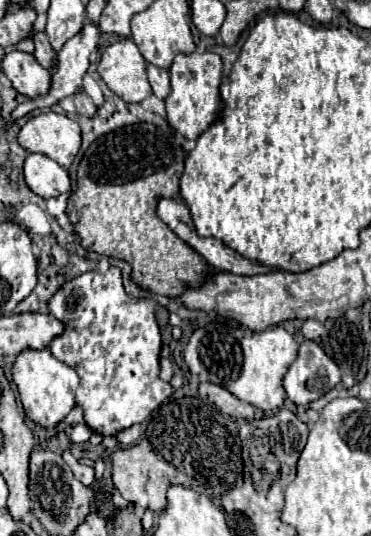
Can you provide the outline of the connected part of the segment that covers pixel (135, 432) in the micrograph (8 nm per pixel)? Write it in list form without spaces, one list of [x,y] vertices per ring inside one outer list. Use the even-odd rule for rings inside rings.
[[[140,424],[130,426],[128,430],[122,430],[120,434],[116,434],[116,438],[118,438],[120,444],[134,444],[140,436],[142,436],[142,426]]]

